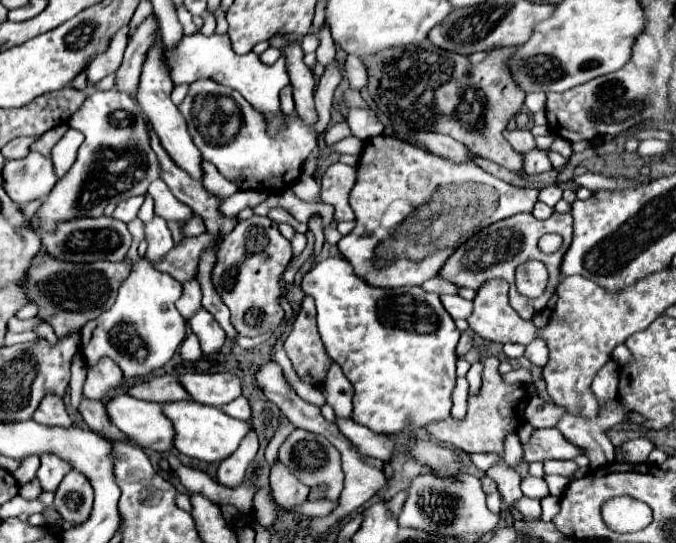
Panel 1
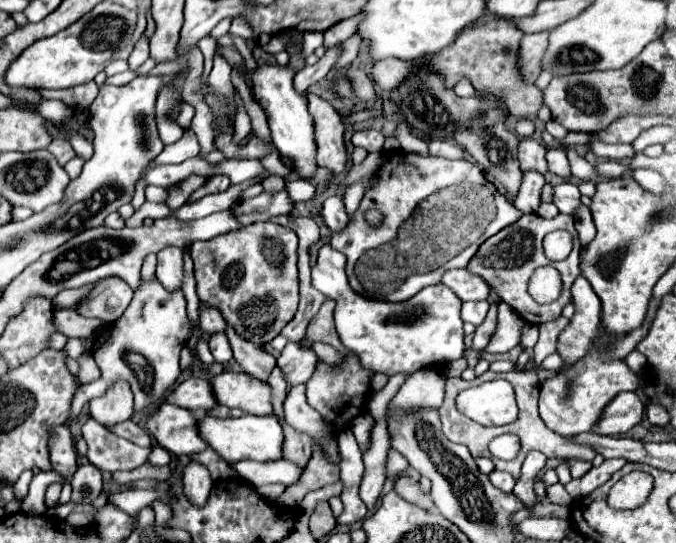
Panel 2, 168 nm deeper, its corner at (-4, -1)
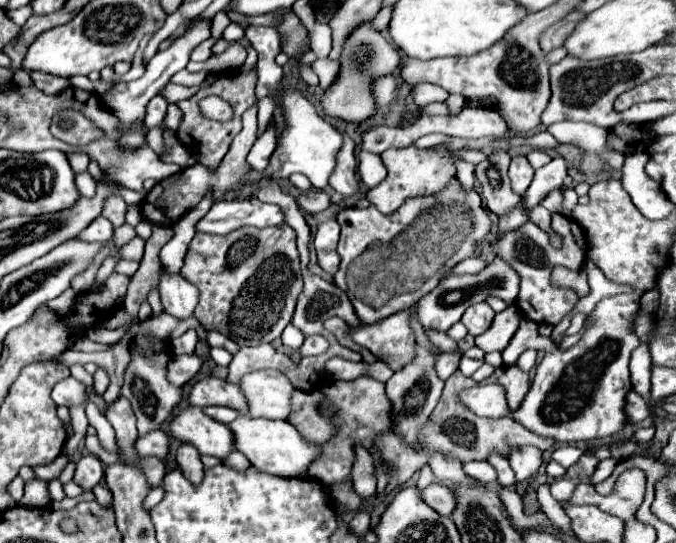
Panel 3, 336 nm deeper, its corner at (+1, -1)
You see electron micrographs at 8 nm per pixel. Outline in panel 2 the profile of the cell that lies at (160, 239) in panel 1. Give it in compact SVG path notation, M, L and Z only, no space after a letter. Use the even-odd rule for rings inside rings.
M166 247L164 251L158 251L156 279L170 291L180 289L182 285L182 249L180 247Z

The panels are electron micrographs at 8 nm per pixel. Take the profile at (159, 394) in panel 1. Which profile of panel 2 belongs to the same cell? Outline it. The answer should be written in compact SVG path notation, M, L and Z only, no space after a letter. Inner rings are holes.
M190 377L190 379L182 381L180 385L176 385L170 391L170 395L166 397L166 401L180 405L188 411L210 411L216 405L210 383L206 379L198 379L198 377Z

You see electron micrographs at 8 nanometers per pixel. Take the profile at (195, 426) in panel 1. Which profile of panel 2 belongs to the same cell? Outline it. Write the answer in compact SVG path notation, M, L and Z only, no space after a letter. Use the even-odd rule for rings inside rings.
M202 415L198 419L200 437L208 443L208 447L218 453L226 463L234 465L242 459L256 459L256 461L270 461L282 457L282 427L276 415L256 417L256 415L242 415L238 419L216 419L212 415Z

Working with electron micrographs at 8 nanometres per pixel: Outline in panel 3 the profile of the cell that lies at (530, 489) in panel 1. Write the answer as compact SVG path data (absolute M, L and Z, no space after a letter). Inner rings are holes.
M563 477L563 479L555 479L553 483L551 483L551 495L557 499L557 501L567 501L567 499L571 499L571 495L573 495L573 491L575 491L575 481L571 481L571 479L567 479L567 477Z

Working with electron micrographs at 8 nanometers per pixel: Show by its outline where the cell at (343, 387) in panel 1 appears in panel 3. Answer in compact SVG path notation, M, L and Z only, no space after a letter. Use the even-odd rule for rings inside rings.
M357 447L357 459L353 465L353 489L361 499L369 499L375 495L375 473L373 461L365 447Z

